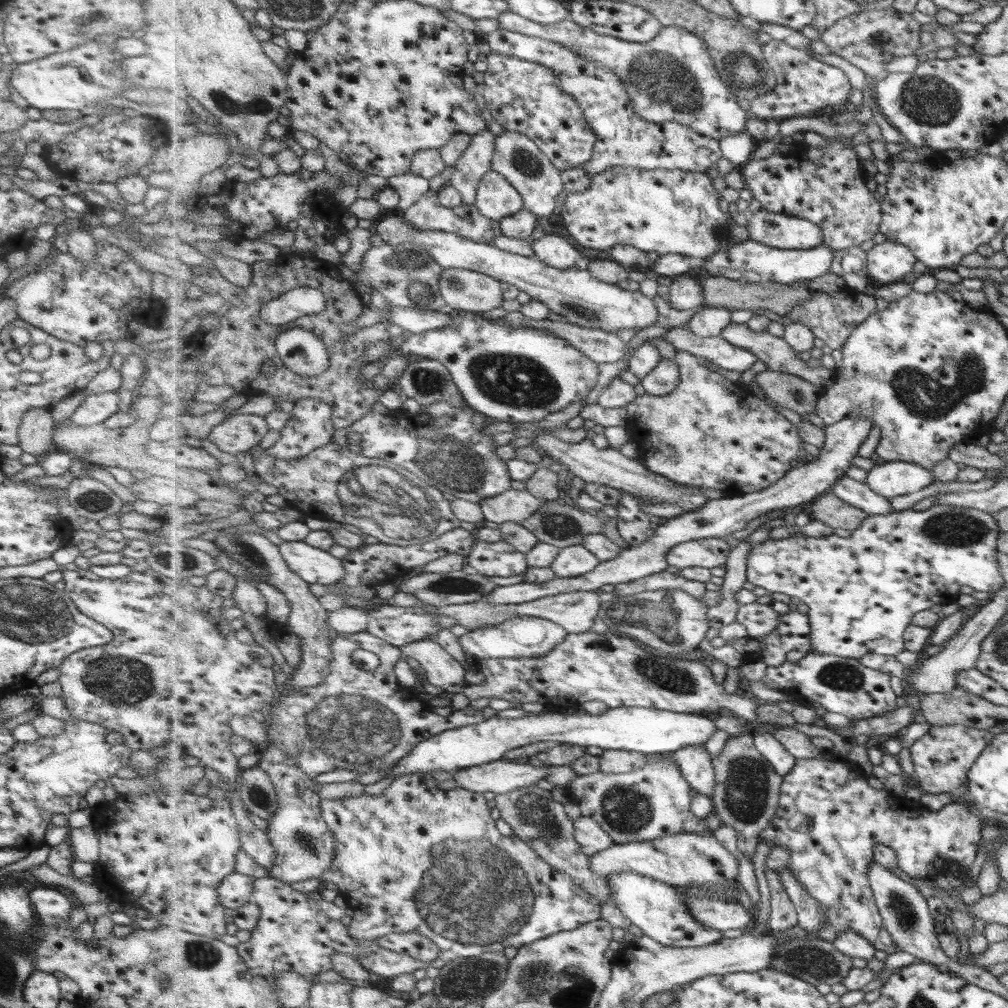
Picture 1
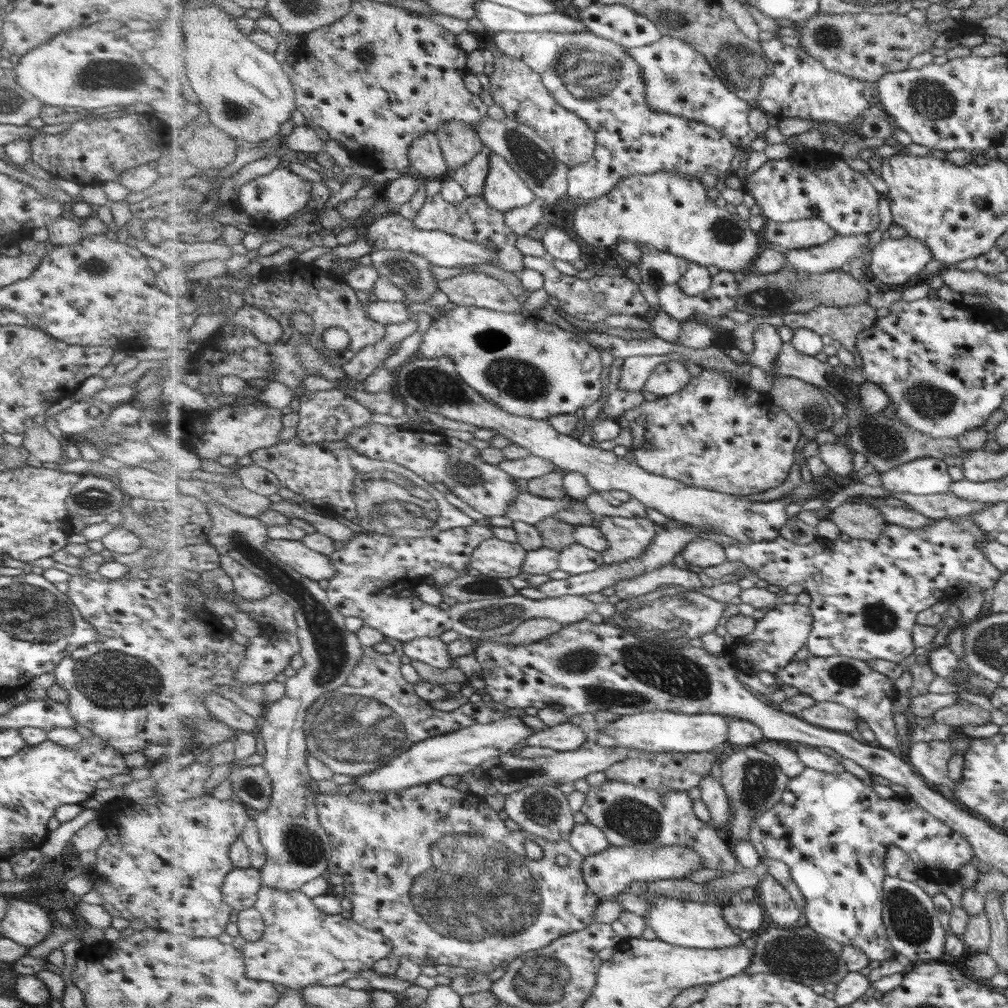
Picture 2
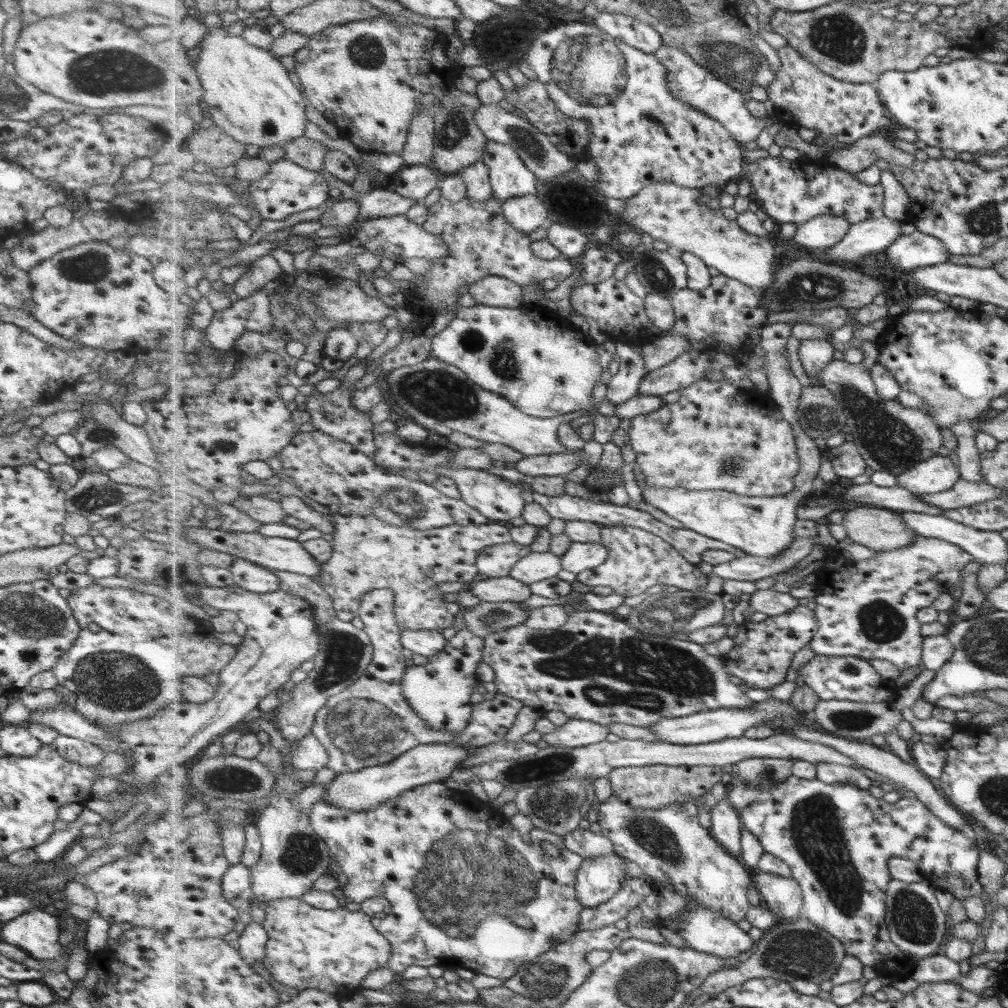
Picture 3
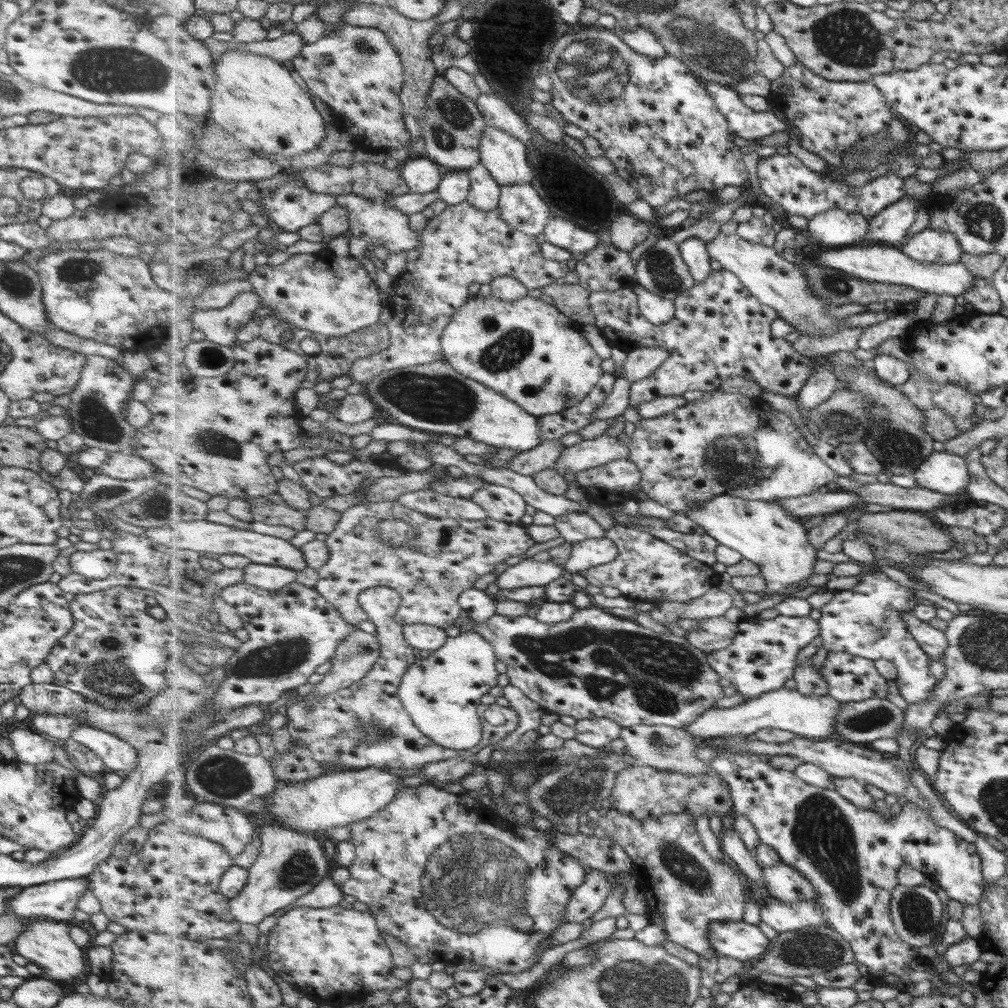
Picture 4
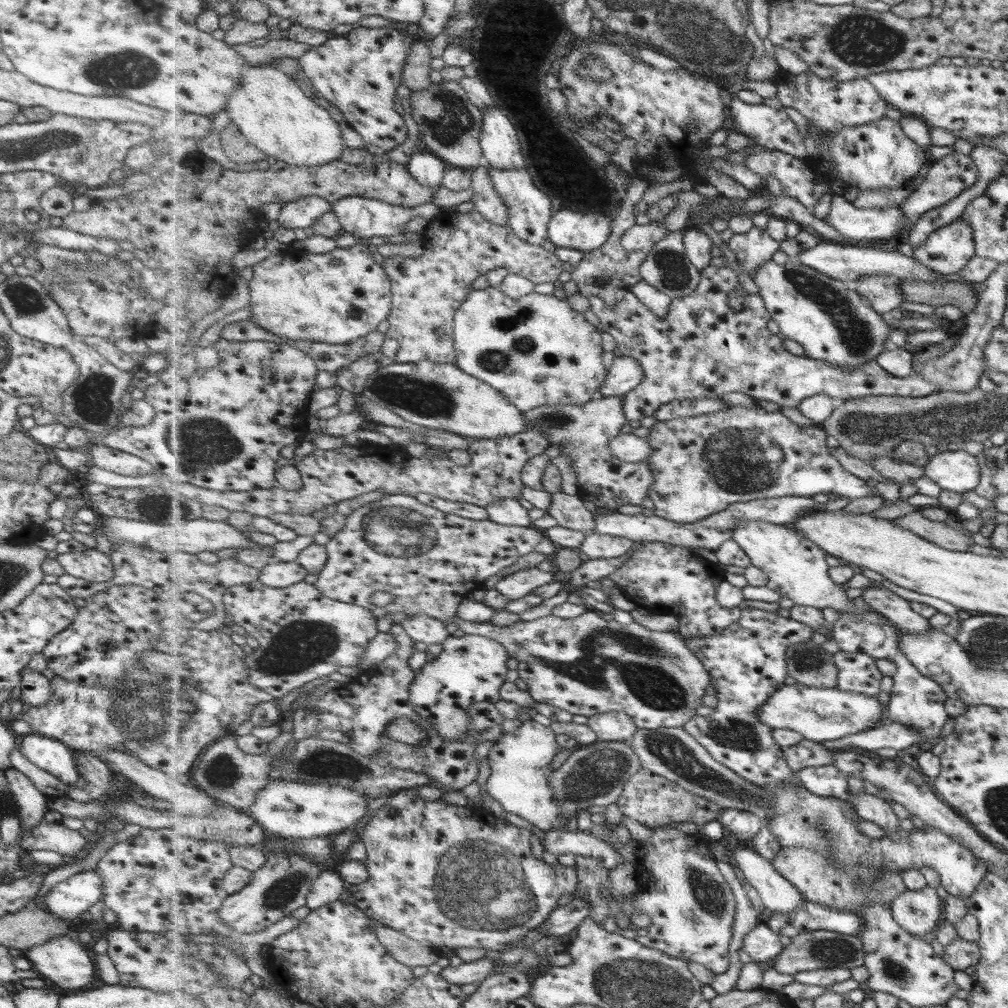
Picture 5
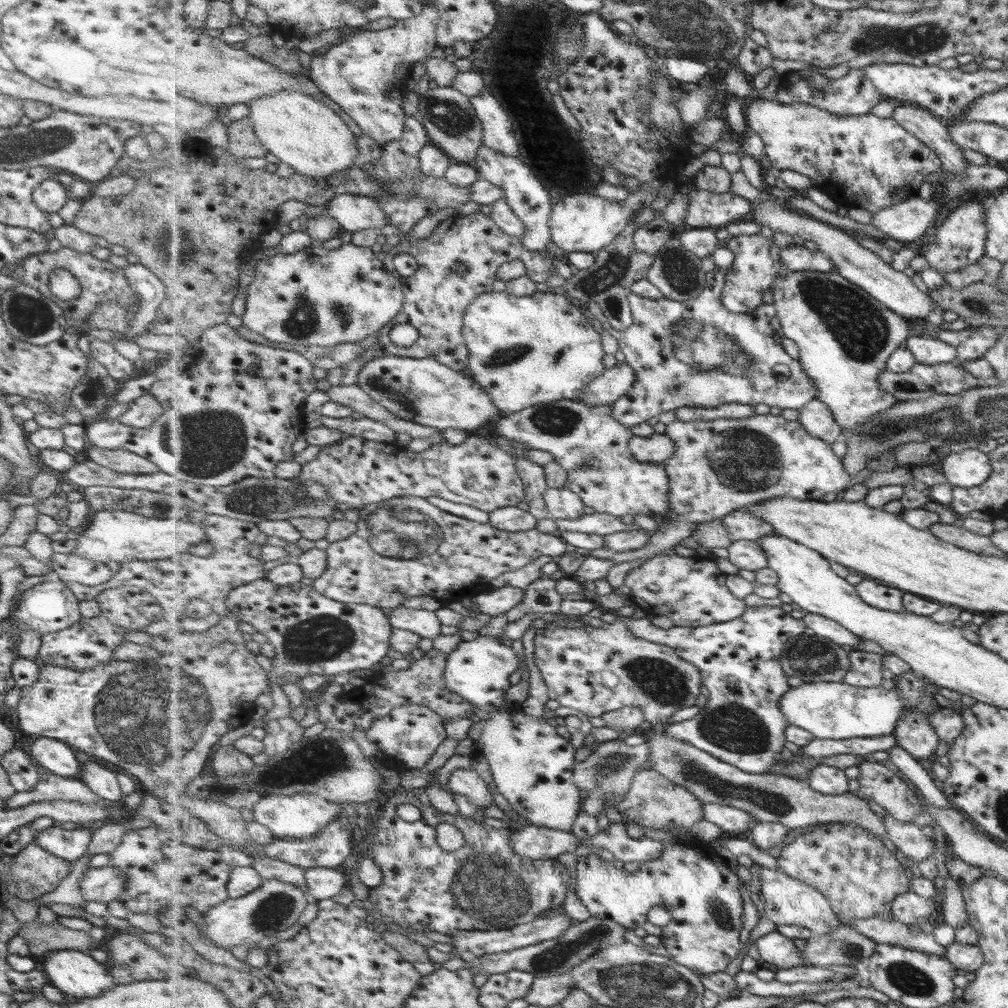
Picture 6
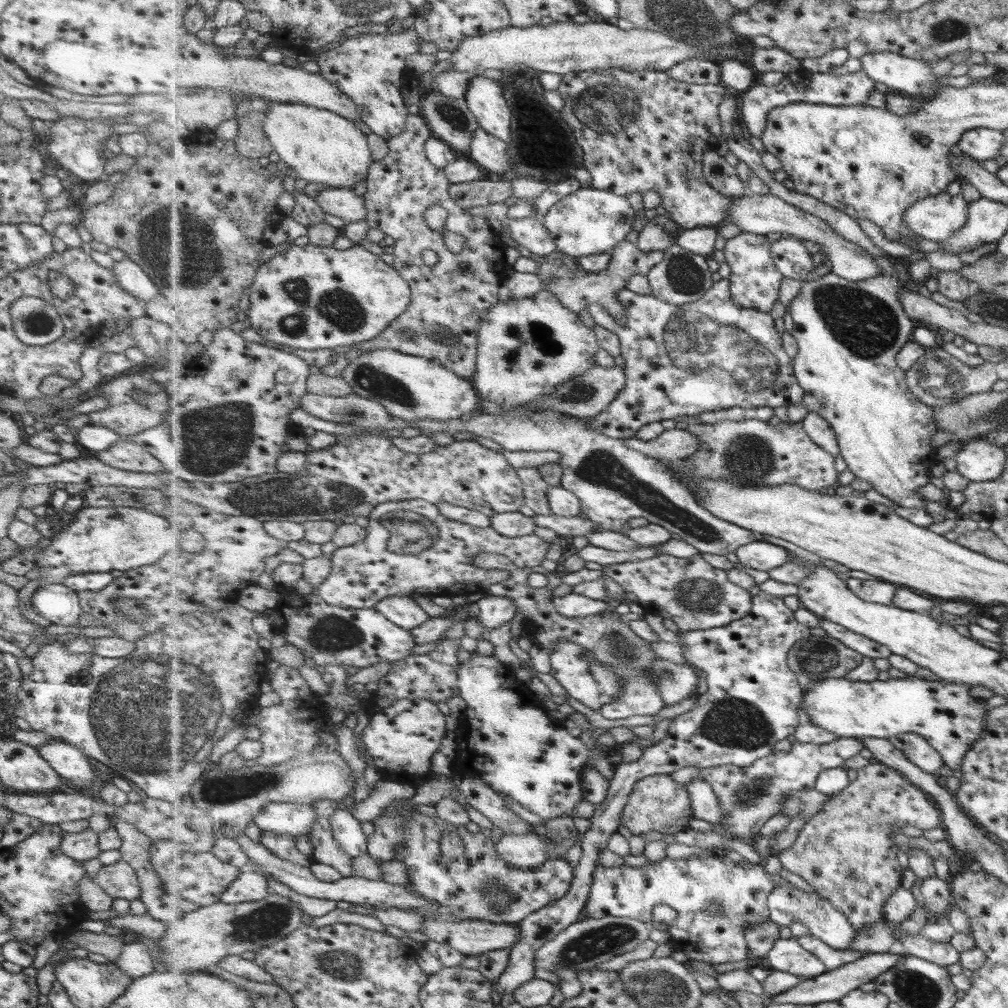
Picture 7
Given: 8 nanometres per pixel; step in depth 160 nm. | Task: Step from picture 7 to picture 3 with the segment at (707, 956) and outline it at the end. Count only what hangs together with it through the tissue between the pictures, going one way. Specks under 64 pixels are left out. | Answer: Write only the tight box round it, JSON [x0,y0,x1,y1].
[598,794,753,932]

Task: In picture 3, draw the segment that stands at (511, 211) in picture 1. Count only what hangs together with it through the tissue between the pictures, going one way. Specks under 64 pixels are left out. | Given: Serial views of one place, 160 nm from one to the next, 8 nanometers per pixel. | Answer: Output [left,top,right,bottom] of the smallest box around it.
[482,141,537,203]

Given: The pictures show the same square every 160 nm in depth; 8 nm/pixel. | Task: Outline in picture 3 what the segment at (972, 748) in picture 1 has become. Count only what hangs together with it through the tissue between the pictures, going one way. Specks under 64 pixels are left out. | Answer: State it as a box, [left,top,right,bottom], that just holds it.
[911,741,949,779]

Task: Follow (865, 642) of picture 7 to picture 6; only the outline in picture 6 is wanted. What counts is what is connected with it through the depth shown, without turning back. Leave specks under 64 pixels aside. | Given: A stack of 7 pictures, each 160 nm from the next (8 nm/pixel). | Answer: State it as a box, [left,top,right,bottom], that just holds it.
[802,612,860,649]

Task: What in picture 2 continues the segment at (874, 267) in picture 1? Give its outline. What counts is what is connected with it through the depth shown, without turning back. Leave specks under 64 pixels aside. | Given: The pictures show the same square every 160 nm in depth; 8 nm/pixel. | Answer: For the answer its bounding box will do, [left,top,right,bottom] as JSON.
[870,237,933,285]

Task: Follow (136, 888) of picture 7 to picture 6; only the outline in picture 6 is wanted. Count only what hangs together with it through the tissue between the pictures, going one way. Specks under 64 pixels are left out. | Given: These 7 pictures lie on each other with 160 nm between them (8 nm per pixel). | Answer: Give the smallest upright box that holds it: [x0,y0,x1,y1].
[78,867,127,905]

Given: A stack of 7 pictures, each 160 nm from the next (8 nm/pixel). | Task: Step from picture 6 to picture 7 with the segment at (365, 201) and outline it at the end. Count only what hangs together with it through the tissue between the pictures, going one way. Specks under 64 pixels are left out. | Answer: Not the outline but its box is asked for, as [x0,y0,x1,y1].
[314,187,368,225]

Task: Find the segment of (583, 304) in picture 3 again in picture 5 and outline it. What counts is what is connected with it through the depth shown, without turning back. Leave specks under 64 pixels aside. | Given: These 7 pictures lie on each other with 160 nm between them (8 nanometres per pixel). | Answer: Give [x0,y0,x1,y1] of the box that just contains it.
[591,266,940,421]

